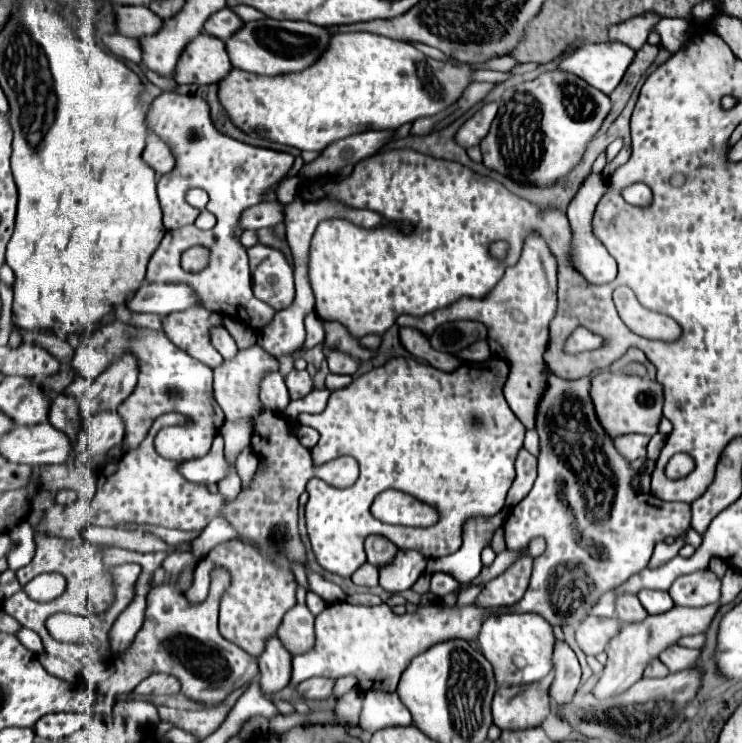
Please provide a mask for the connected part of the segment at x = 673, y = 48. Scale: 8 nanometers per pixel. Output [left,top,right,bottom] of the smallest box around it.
[654,19,692,53]

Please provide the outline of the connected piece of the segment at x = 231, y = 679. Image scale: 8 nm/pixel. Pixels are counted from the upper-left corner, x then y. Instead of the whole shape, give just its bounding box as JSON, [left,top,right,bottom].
[120,568,258,707]

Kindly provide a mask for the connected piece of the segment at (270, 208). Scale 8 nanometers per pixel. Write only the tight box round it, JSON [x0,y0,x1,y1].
[242,201,284,231]

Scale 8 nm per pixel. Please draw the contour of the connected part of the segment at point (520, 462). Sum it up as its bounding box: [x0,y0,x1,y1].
[506,451,536,509]

